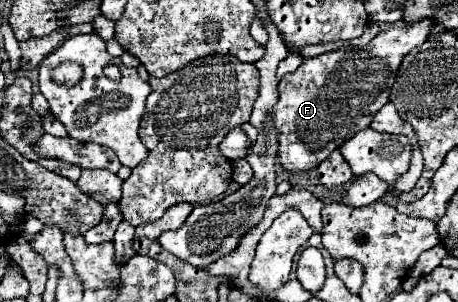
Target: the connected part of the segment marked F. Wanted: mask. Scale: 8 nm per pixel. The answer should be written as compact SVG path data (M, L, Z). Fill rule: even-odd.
M421 21L415 25L401 23L399 27L389 27L387 31L381 31L365 47L345 47L339 51L323 53L315 59L305 59L297 71L287 73L281 79L279 101L273 111L273 119L277 125L277 133L279 133L279 157L277 159L283 165L283 169L287 169L291 173L315 169L321 161L325 161L329 157L331 151L339 149L355 133L367 129L371 125L375 113L389 101L389 91L391 91L391 85L395 81L397 69L399 69L403 57L411 49L415 49L427 41L431 27L433 27L433 23L429 23L429 21Z

